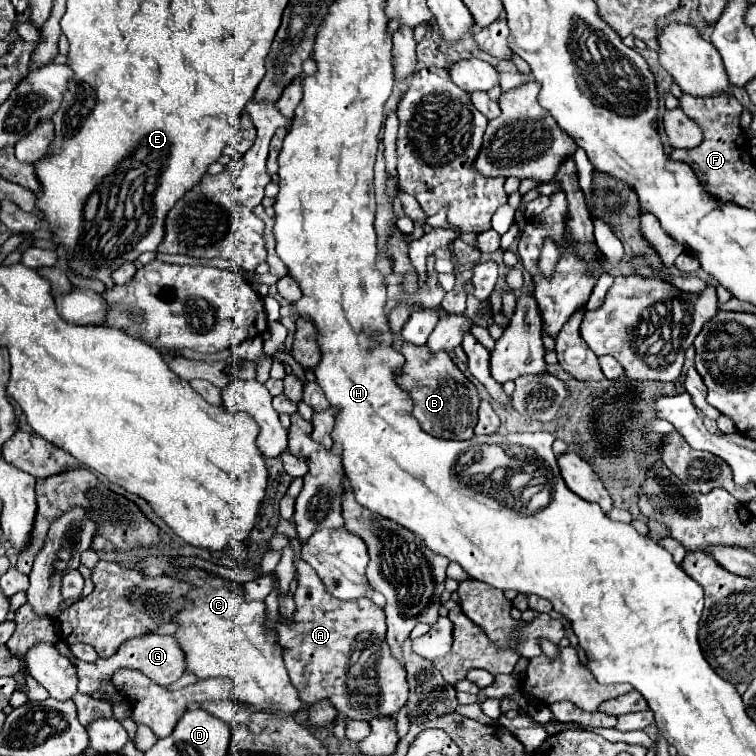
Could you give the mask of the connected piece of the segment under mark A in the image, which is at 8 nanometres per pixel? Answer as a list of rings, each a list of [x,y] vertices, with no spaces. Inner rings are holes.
[[[291,540],[291,542],[295,550],[295,568],[299,572],[299,586],[293,594],[295,614],[291,622],[279,616],[275,626],[291,682],[299,690],[301,702],[313,704],[319,700],[329,700],[341,714],[355,720],[371,720],[375,716],[395,716],[399,708],[403,708],[407,702],[409,684],[407,684],[405,666],[395,660],[395,656],[391,654],[385,642],[385,630],[387,630],[385,612],[379,606],[375,606],[369,598],[359,598],[353,602],[341,602],[333,598],[319,582],[315,570],[311,570],[311,566],[299,558],[301,542],[299,540]]]

